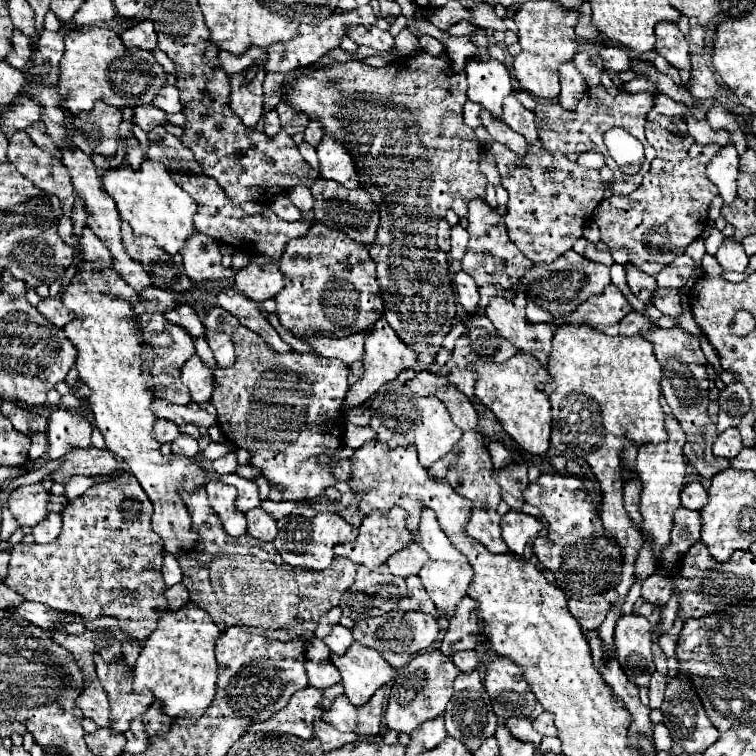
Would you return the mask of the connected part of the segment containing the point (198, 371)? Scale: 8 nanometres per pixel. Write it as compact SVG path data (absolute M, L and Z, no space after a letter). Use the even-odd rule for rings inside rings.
M193 354L181 368L181 380L191 392L193 402L207 402L213 394L213 378L209 368L201 362L197 354Z

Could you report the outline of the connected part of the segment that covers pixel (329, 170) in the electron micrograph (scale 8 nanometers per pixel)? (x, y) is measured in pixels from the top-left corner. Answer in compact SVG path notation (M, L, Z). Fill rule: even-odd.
M329 134L323 136L321 144L317 146L317 154L319 154L319 172L323 178L335 180L341 186L347 186L349 190L359 188L353 158Z

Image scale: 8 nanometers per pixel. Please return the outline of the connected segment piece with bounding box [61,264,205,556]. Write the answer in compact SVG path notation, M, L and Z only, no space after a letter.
M85 264L67 286L61 286L61 302L75 314L75 320L63 330L79 350L77 372L79 380L91 390L87 404L93 410L95 424L107 442L107 450L125 458L153 502L153 530L163 538L165 550L177 556L197 540L197 534L191 532L191 516L179 498L179 490L193 490L203 484L205 472L195 460L181 456L175 460L171 454L163 456L159 450L161 444L153 438L153 426L157 422L151 410L155 400L151 376L155 348L145 340L145 332L133 310L139 304L139 294L115 270L97 270Z

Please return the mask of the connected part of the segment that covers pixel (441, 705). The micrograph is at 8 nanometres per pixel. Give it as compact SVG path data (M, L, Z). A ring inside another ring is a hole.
M441 650L415 654L407 666L397 670L397 676L395 676L395 682L393 682L391 694L389 694L387 712L383 718L385 726L389 730L411 734L425 720L441 716L453 694L453 680L457 674L459 674L459 670L447 656L441 654Z

